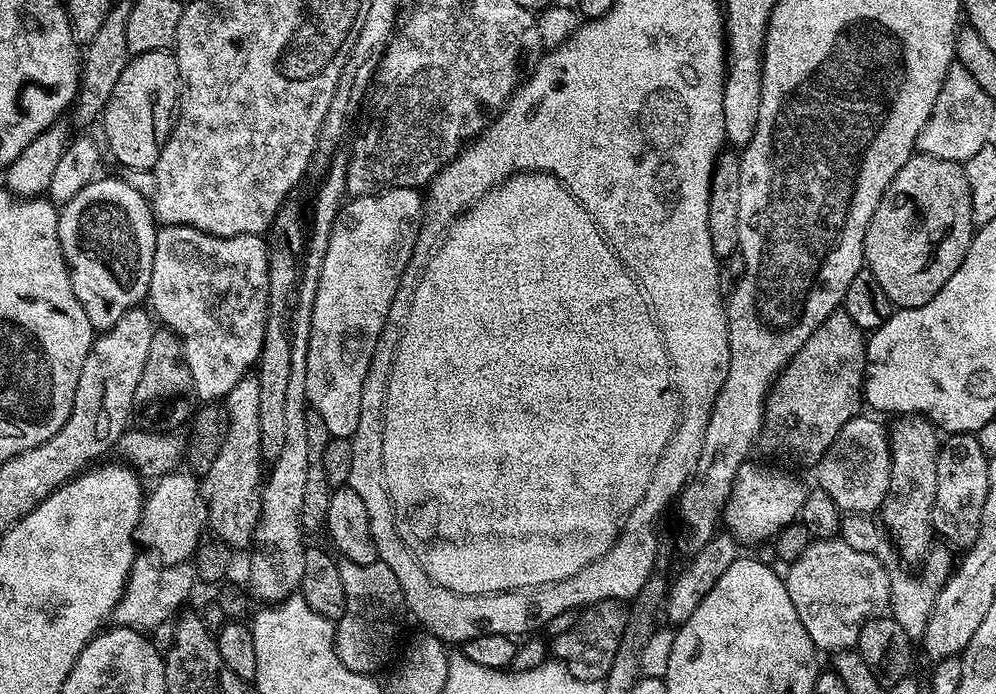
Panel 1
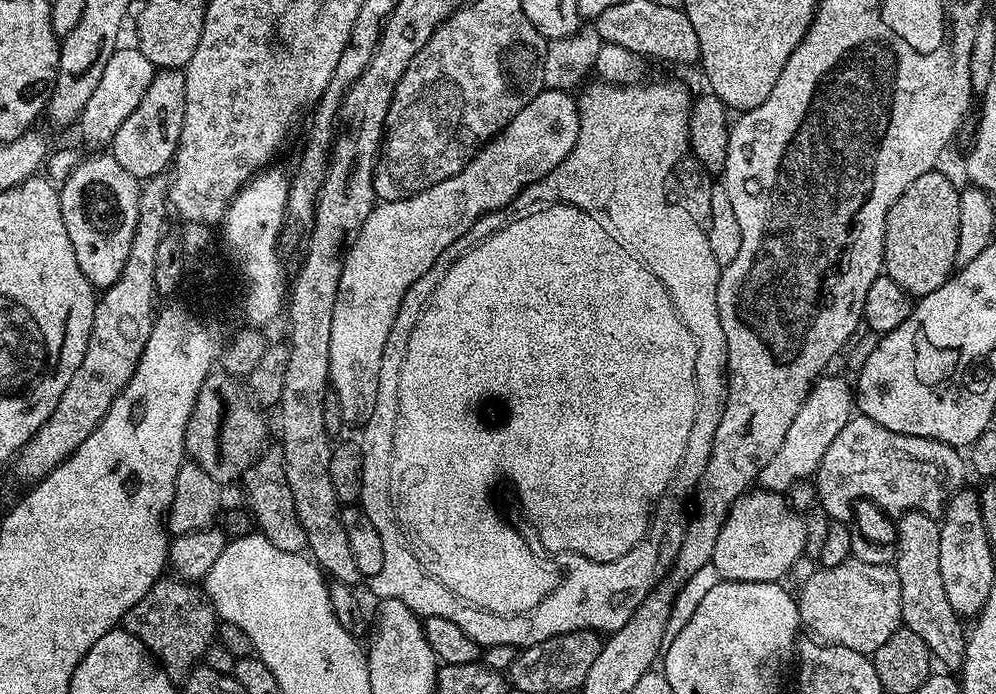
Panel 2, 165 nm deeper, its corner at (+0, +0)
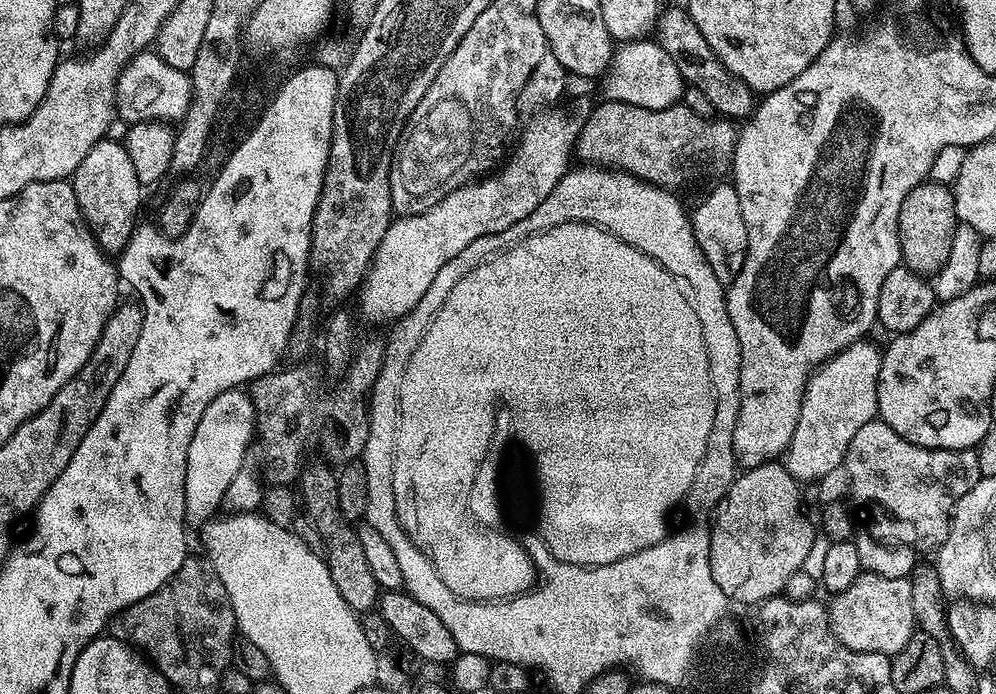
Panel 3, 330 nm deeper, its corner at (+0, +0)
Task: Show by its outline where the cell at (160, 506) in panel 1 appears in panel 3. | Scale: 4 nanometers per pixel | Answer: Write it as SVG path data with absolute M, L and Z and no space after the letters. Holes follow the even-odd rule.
M245 389L223 391L214 398L195 427L194 436L187 450L186 466L186 514L185 523L194 528L213 519L223 507L226 490L229 489L238 470L245 465L244 458L251 440L256 436L256 405Z

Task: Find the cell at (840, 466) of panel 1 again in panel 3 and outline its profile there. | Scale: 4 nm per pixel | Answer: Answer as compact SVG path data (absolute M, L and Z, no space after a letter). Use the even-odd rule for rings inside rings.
M877 418L866 422L862 430L850 442L844 455L843 471L848 471L852 492L860 500L873 500L881 504L892 516L897 516L904 524L912 527L916 536L921 536L928 544L939 546L948 537L948 522L952 519L952 507L980 480L978 458L971 448L923 448L890 430L890 426Z

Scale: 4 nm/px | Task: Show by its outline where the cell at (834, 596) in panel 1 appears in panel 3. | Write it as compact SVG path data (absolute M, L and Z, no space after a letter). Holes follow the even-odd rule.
M861 571L848 589L835 593L831 600L828 620L832 624L832 633L850 650L891 658L906 646L906 642L910 642L912 633L917 631L911 579L882 578Z

